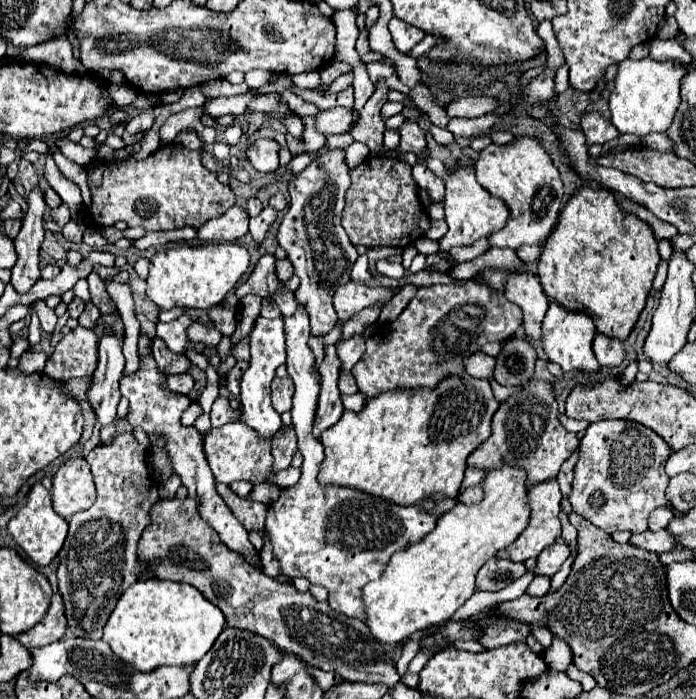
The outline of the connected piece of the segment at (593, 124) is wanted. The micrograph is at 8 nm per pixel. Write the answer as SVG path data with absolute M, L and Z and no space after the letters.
M584 113L580 127L586 129L588 145L596 145L596 143L604 145L620 135L618 129L608 119L604 119L600 113Z

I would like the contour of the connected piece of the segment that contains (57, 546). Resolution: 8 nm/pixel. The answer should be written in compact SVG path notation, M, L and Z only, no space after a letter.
M36 483L28 493L26 505L10 519L8 531L10 531L12 539L16 541L16 545L22 547L24 553L32 559L32 563L38 565L38 567L44 567L44 565L50 565L52 559L62 549L66 533L68 533L68 523L66 523L64 517L60 517L52 509L52 499L50 499L48 489L44 489L42 483Z

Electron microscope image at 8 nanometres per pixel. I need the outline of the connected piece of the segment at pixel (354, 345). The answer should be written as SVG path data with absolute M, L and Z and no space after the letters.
M354 335L346 343L338 345L338 357L342 361L342 371L352 371L352 367L364 355L364 349L366 347L364 347L364 337L362 335Z

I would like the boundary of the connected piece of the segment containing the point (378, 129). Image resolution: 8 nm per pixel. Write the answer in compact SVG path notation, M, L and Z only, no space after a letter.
M384 81L374 83L374 93L360 111L360 121L358 125L352 127L352 137L354 141L360 141L368 145L370 151L380 151L382 149L382 133L384 133L384 121L378 117L382 105L388 101L390 87Z

